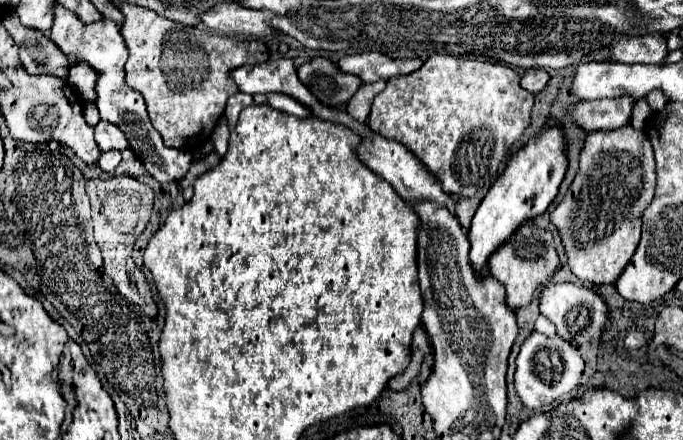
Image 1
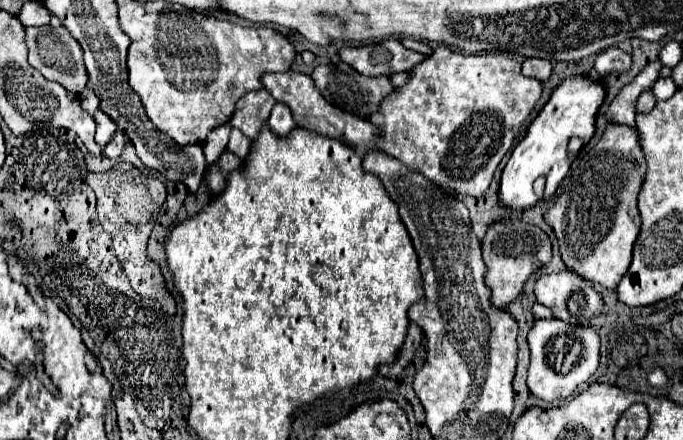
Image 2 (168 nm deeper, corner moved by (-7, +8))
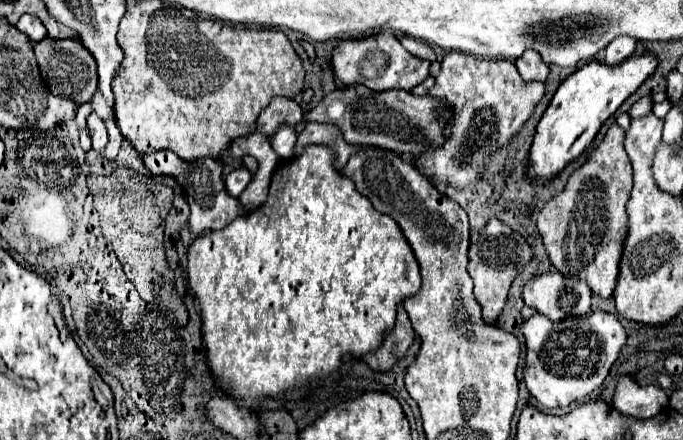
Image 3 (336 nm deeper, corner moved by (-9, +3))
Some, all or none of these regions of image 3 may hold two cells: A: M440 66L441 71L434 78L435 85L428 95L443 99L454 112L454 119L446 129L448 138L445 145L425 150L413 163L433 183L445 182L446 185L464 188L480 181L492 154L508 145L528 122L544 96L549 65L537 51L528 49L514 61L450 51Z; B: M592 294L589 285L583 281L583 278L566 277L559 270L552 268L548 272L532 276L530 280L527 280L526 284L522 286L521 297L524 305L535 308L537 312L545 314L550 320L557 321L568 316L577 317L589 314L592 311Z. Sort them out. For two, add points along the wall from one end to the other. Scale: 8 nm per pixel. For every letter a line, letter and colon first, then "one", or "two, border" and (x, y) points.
A: two, border (514, 61), (518, 73), (523, 78), (526, 80), (540, 80), (543, 83)
B: one

